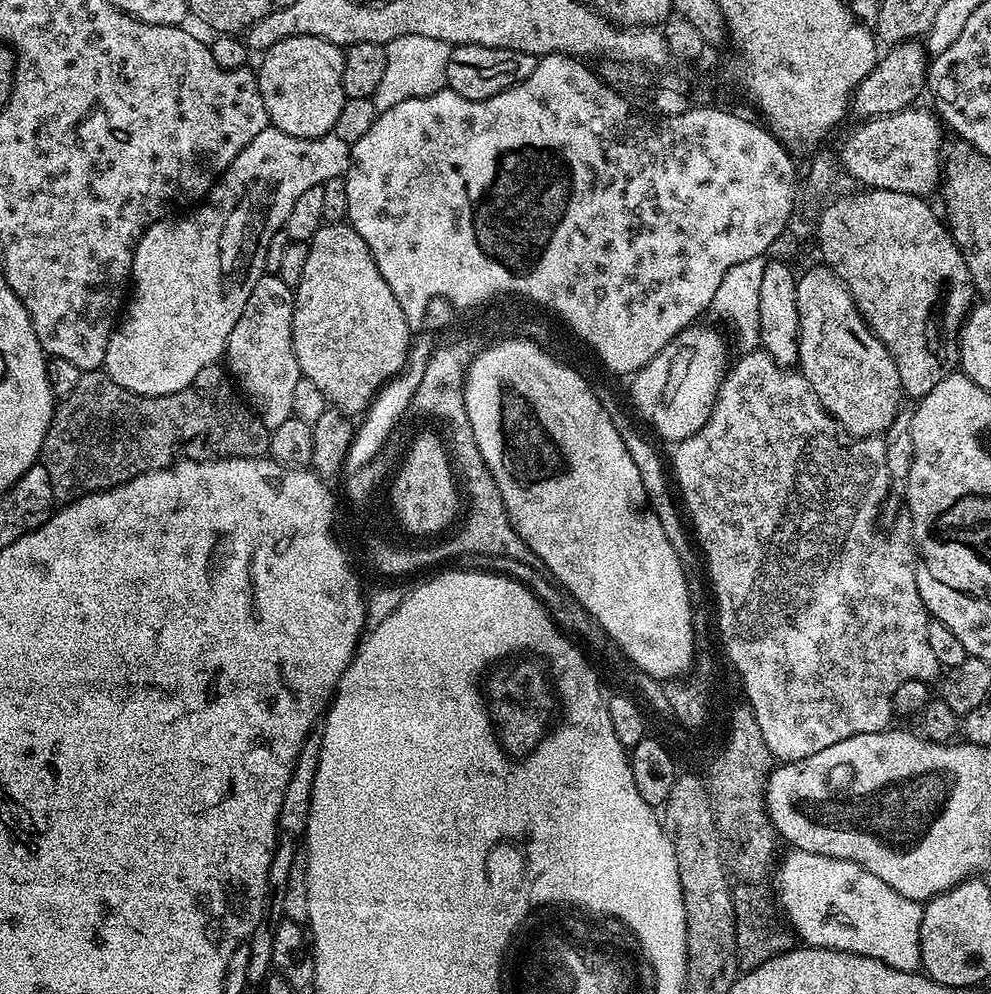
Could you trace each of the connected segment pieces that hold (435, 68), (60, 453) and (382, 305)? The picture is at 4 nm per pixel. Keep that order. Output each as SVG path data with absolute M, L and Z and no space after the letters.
M406 34L387 44L386 71L382 73L382 82L378 82L378 90L374 90L370 97L377 113L398 106L398 102L429 96L445 87L449 51L450 45L446 42L438 42L438 38L422 38L422 34Z
M219 363L206 366L198 370L198 378L190 386L178 390L174 394L162 394L161 396L143 396L134 394L118 382L114 382L103 370L95 372L81 372L78 378L78 386L74 386L71 394L66 394L56 405L52 413L52 421L46 430L46 438L42 442L39 463L43 464L46 474L50 474L50 482L54 490L54 498L58 502L71 502L80 496L89 496L91 492L103 492L105 488L113 488L119 484L125 484L130 478L144 476L147 472L169 468L178 460L224 460L226 458L260 458L268 452L268 437L270 429L256 417L255 412L246 403L245 397L238 391L237 385L230 379L229 373Z
M325 222L307 241L307 246L306 267L294 290L294 354L298 358L301 377L314 382L333 409L343 412L346 417L356 418L371 407L384 384L404 371L414 332L408 327L402 306L398 306L398 298L394 298L394 290L386 286L386 278L382 278L382 270L378 270L370 246L366 246L362 234L352 229L351 224Z

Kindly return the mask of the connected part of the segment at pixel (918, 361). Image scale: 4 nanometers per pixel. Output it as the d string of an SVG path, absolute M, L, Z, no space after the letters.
M874 187L860 191L862 192L848 192L845 196L838 197L837 200L832 198L825 203L820 221L817 224L814 240L815 243L820 243L820 256L824 259L821 261L831 268L835 276L844 283L846 290L850 290L850 294L860 311L860 316L872 327L872 333L884 343L890 358L894 358L894 366L898 366L898 378L903 395L921 398L930 394L930 390L934 390L934 386L938 386L938 382L942 382L942 378L946 378L952 372L957 371L960 363L960 338L964 321L974 304L974 299L972 300L974 289L970 270L966 266L966 258L961 254L956 241L952 239L951 231L942 223L941 217L939 220L932 213L932 208L927 204L928 200L925 197L910 193L895 193L894 190Z

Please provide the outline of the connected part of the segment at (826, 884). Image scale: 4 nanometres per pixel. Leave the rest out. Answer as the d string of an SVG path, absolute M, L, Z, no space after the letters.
M799 850L787 855L784 897L790 922L796 923L796 935L807 947L862 954L903 972L921 971L921 901L902 898L898 890L890 890L882 878L870 874L858 862Z

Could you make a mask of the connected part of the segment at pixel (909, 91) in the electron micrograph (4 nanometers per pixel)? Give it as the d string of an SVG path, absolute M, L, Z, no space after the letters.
M905 40L903 44L894 44L887 49L888 53L877 59L874 70L857 86L852 93L850 112L856 120L863 122L876 117L894 115L904 108L917 103L916 95L925 91L928 83L929 53L920 40Z

